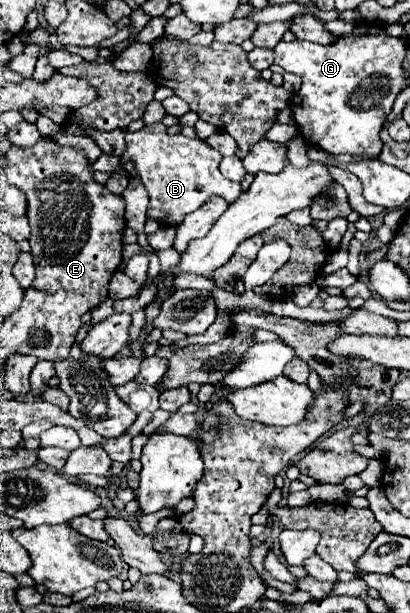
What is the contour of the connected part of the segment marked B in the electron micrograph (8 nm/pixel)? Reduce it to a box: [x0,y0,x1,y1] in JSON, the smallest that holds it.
[121,121,241,227]

